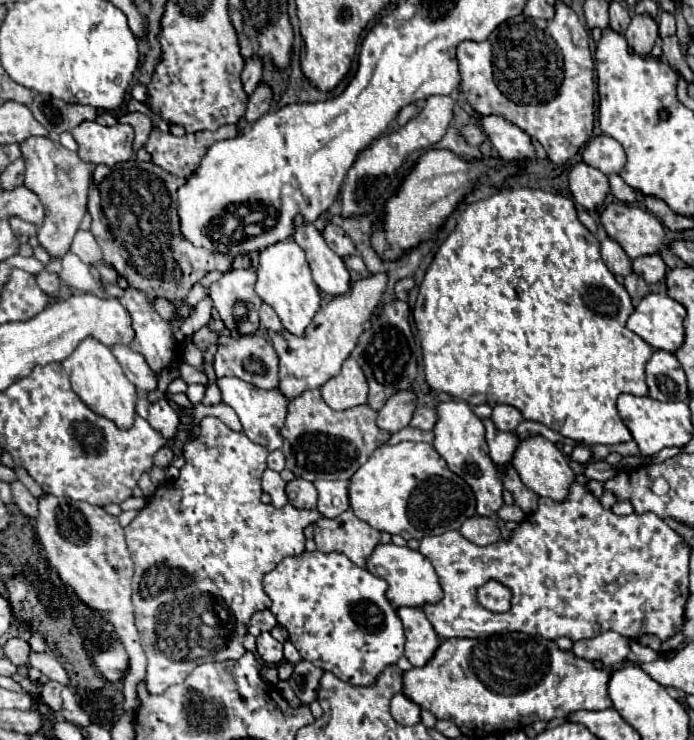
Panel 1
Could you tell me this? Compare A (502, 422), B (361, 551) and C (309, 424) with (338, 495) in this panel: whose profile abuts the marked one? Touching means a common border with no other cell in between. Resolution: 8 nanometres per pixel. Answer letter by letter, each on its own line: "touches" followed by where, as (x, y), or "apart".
A: apart
B: touches (335, 517)
C: touches (331, 479)

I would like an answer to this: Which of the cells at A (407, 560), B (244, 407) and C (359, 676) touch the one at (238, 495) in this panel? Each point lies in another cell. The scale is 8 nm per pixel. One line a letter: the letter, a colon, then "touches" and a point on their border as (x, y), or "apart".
A: apart
B: touches (254, 441)
C: touches (274, 569)

